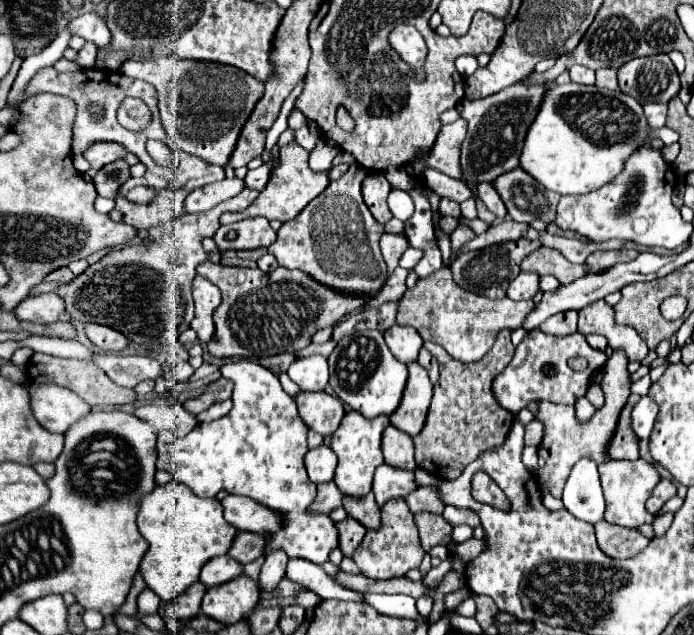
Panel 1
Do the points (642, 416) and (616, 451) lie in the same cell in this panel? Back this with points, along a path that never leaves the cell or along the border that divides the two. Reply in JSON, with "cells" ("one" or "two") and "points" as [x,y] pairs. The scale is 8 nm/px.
{"cells":"two","points":[[640,397],[640,401],[637,403],[637,405],[635,405],[635,408],[632,410],[631,415],[632,432],[635,432],[635,435],[640,440]]}

